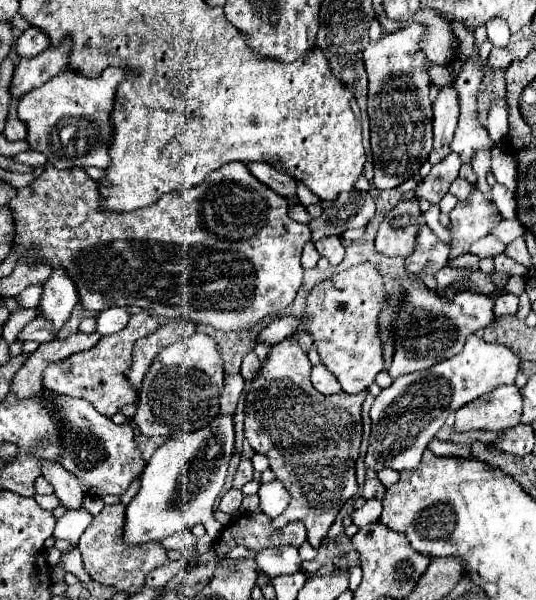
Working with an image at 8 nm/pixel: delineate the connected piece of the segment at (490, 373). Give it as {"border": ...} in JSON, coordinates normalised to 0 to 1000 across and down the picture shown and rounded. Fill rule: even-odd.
{"border":[[[882,557],[871,563],[868,580],[853,593],[812,607],[800,617],[737,630],[692,677],[692,730],[681,780],[700,787],[715,780],[733,780],[741,787],[778,780],[789,750],[812,730],[841,687],[894,660],[905,660],[927,643],[957,640],[965,620],[968,593],[961,593],[961,587],[938,573],[912,573],[897,560]]]}

